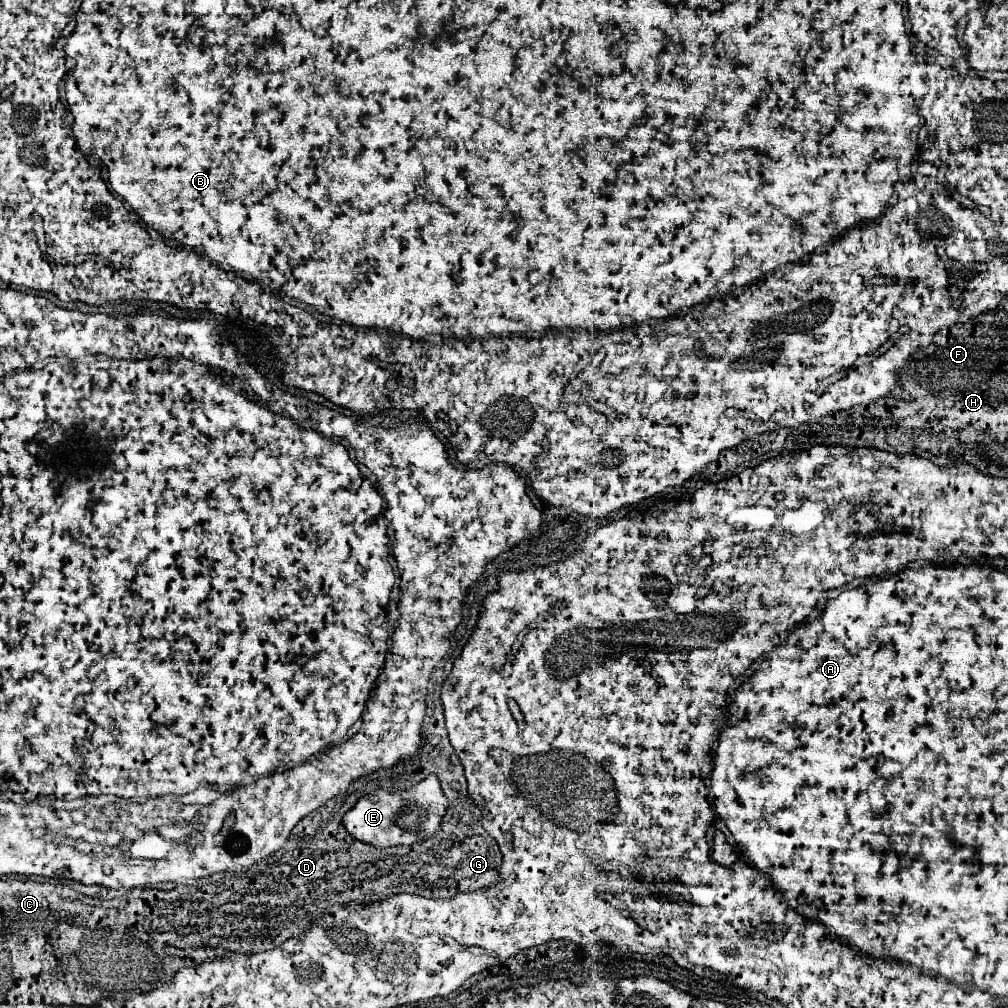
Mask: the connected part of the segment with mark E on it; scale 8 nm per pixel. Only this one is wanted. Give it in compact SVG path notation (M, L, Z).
M428 775L424 781L412 789L392 793L388 789L376 789L372 795L364 795L358 803L344 815L344 827L358 841L372 847L394 847L394 845L412 845L434 837L440 831L440 821L446 815L446 797L440 789L436 775Z

